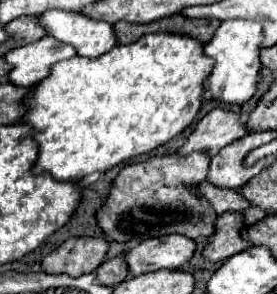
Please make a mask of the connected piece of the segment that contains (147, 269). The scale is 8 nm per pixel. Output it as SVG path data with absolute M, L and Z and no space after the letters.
M163 235L141 241L125 255L131 275L151 273L159 269L179 269L195 253L195 241L183 235Z

